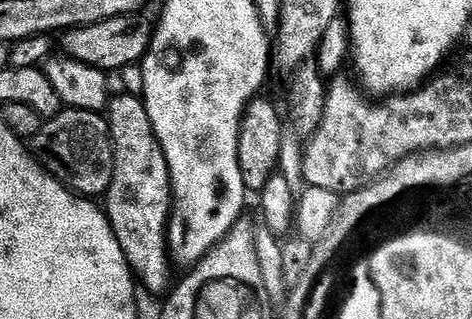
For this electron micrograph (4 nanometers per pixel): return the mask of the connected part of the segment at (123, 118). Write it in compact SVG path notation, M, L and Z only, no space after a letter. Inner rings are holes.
M115 95L108 105L110 137L114 140L114 177L110 189L104 193L104 201L106 200L104 211L110 217L110 227L113 228L114 236L124 250L130 271L135 277L140 278L141 283L142 280L146 283L144 285L150 292L162 294L160 292L165 293L172 284L172 281L170 282L172 261L170 249L167 247L167 228L170 226L172 209L170 172L166 156L162 152L162 145L154 136L154 126L146 113L145 103L135 96Z

